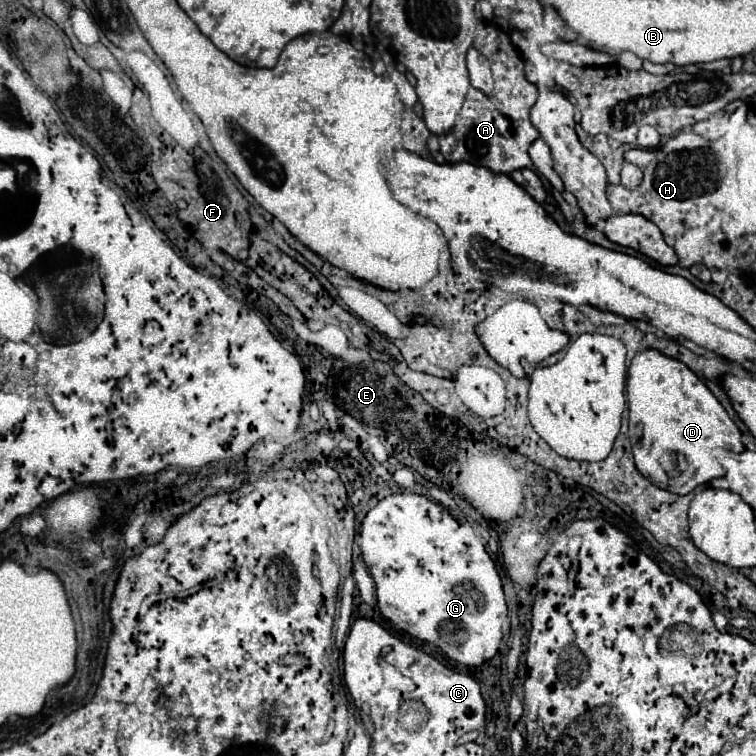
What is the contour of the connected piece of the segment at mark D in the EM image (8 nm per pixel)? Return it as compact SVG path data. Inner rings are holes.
M647 349L631 361L629 377L627 377L627 401L631 411L631 425L629 433L633 443L633 455L637 469L649 477L657 487L667 489L677 495L689 495L699 485L707 485L713 479L725 477L725 469L721 461L713 455L715 449L723 451L735 451L743 453L745 445L741 439L741 431L735 425L735 421L727 415L727 411L721 407L721 403L715 399L715 395L703 385L703 381L681 361L661 355L659 351Z

